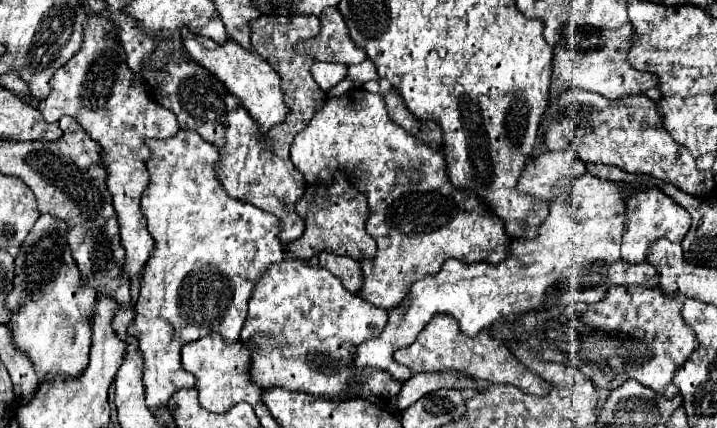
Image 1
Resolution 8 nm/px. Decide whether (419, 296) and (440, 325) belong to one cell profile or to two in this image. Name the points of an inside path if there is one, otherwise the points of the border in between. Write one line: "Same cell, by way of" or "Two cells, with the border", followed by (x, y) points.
Two cells, with the border (416, 339), (422, 332), (422, 329), (437, 314), (448, 314), (450, 317), (454, 317), (459, 323), (460, 331), (463, 331), (464, 335), (466, 335)

